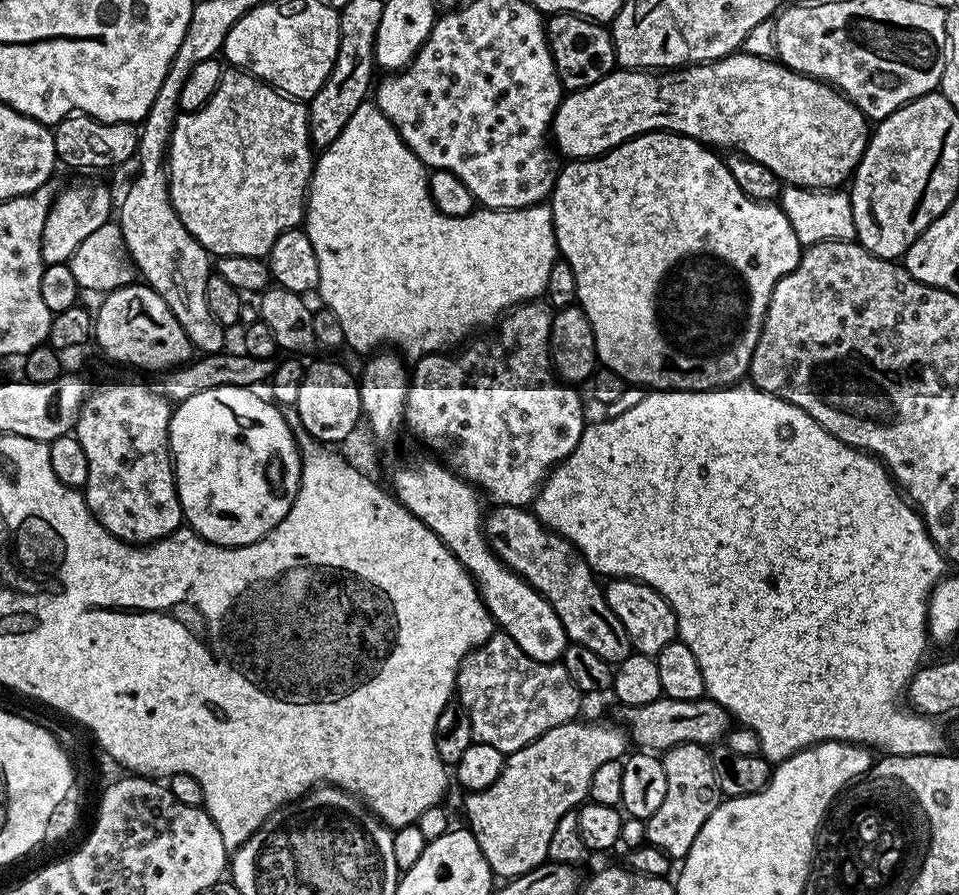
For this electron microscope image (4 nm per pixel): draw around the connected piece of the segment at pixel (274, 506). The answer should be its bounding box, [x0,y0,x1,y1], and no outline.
[168,386,300,548]

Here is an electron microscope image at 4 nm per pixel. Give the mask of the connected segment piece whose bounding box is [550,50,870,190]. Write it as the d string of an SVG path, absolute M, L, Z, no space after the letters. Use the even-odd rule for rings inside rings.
M737 50L730 56L723 56L721 60L668 70L663 74L656 70L617 70L611 72L606 78L602 78L602 82L594 82L594 86L569 91L556 107L550 136L554 141L555 151L561 157L563 157L562 155L568 156L564 158L574 161L593 160L594 157L602 156L610 149L617 148L624 140L632 140L635 136L641 136L643 132L659 131L677 132L680 136L688 136L692 140L699 140L701 144L711 146L713 149L721 150L720 148L724 148L723 150L739 152L742 156L754 158L754 162L762 162L762 166L774 170L774 174L785 185L798 188L815 188L817 190L836 190L849 183L852 173L855 172L858 162L866 150L870 135L870 121L868 117L860 113L858 106L854 106L851 100L833 85L825 84L822 80L816 80L813 76L804 76L801 72L793 72L792 69L775 59L752 56L746 51Z

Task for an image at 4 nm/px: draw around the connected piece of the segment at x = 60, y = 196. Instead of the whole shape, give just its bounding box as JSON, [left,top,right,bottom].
[40,180,114,264]

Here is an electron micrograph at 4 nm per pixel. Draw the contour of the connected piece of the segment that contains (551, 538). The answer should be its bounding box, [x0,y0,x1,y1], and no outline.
[484,504,632,666]

